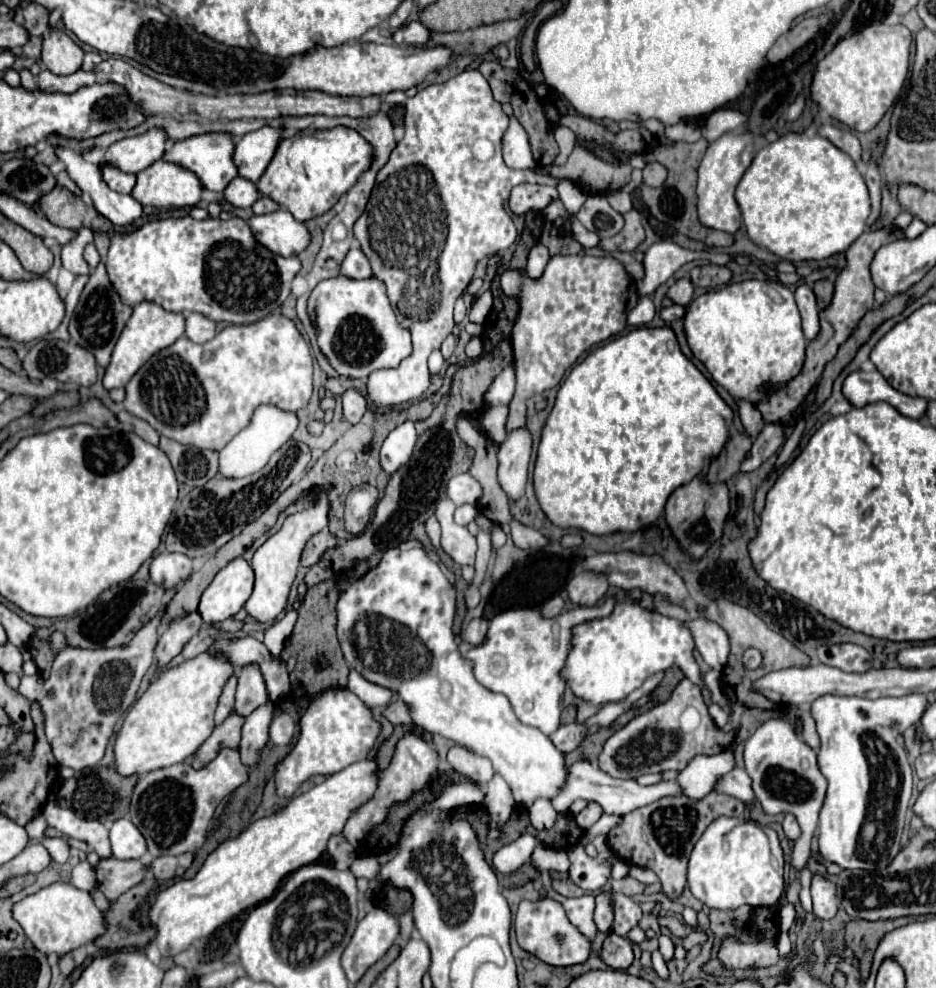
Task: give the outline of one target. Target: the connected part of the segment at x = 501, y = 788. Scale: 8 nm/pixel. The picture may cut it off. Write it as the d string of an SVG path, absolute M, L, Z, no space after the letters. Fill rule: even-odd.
M495 775L487 783L485 807L487 807L493 823L503 825L503 823L509 821L509 817L513 813L513 807L515 807L515 799L513 799L513 793L511 793L509 785L503 781L501 775Z

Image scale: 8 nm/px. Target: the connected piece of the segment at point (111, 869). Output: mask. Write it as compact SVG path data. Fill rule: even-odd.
M109 857L99 861L95 873L97 873L97 887L109 901L115 901L119 895L139 885L147 877L149 865L141 861L121 861Z

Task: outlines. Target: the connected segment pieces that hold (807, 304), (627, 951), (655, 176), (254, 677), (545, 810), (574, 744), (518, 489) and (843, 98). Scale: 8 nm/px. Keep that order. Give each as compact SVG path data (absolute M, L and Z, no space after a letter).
M799 285L795 291L795 301L797 301L797 307L799 307L801 317L803 317L803 333L805 333L807 341L813 341L821 329L815 295L807 285Z
M609 933L603 943L601 959L615 971L627 971L633 963L633 947L625 937Z
M647 163L643 169L643 183L649 187L661 187L667 179L667 169L661 163Z
M255 665L241 669L239 673L239 685L237 685L237 695L235 695L235 707L233 713L247 717L251 715L257 707L267 703L267 689L265 681Z
M537 799L531 807L529 807L529 817L531 817L531 823L535 829L549 829L553 827L555 819L557 819L557 811L555 807L547 801L547 799Z
M569 723L569 725L561 725L553 735L551 735L551 741L555 743L555 747L563 753L571 753L575 751L583 737L585 737L585 725L581 723Z
M529 425L517 427L499 447L499 483L509 499L519 499L525 493L527 467L533 451L533 435Z
M873 23L865 27L863 31L839 41L825 59L817 63L813 83L811 83L811 99L825 109L835 121L847 125L855 131L871 131L885 111L893 105L897 99L907 71L909 71L909 47L911 47L911 31L905 25L885 25L885 23Z

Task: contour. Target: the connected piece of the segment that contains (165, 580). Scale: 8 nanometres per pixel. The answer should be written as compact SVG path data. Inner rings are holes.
M165 551L153 559L149 575L155 583L163 585L165 589L171 589L183 579L187 579L191 569L193 569L193 561L187 555Z

